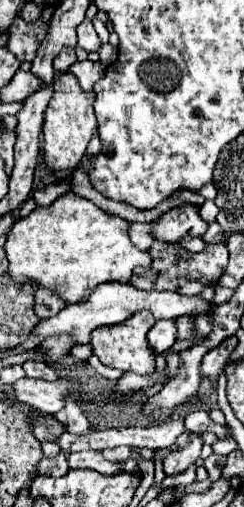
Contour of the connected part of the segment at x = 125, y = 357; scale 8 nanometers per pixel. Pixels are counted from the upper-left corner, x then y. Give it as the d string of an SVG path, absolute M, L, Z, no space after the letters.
M142 310L142 312L136 312L134 316L130 316L128 320L120 322L120 324L96 328L92 332L92 342L90 342L92 348L94 348L94 354L108 368L116 368L116 370L122 370L122 372L130 370L130 372L136 372L136 374L154 372L154 358L152 358L152 352L146 344L146 332L152 328L154 322L156 322L154 316L146 310Z

